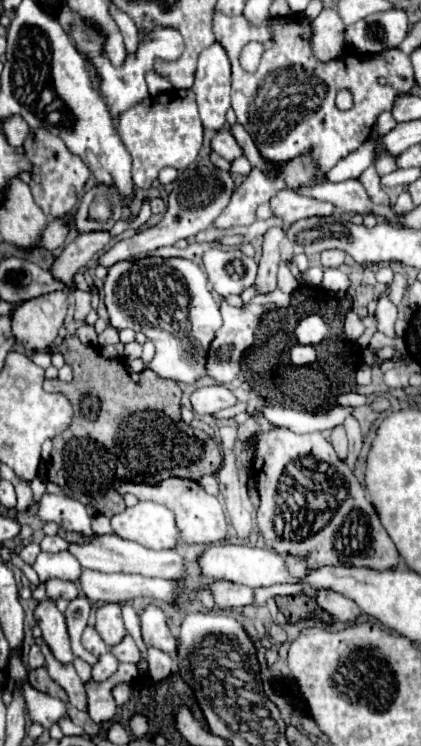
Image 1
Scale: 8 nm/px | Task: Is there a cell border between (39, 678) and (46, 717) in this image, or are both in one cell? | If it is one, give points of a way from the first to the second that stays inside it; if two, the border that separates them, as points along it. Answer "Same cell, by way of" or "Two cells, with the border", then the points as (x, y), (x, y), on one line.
Two cells, with the border (28, 682), (34, 688), (36, 688), (36, 690), (39, 690), (40, 692), (44, 692), (44, 694), (49, 694), (54, 698), (69, 703)

